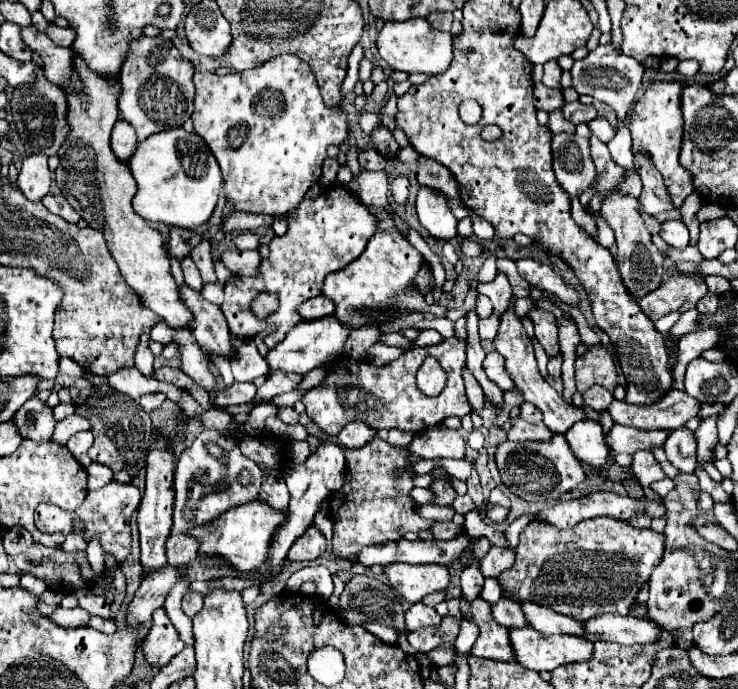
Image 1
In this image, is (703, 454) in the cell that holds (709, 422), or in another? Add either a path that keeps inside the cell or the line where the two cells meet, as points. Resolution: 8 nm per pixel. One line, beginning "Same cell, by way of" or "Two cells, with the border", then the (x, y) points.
Same cell, by way of (705, 438)

